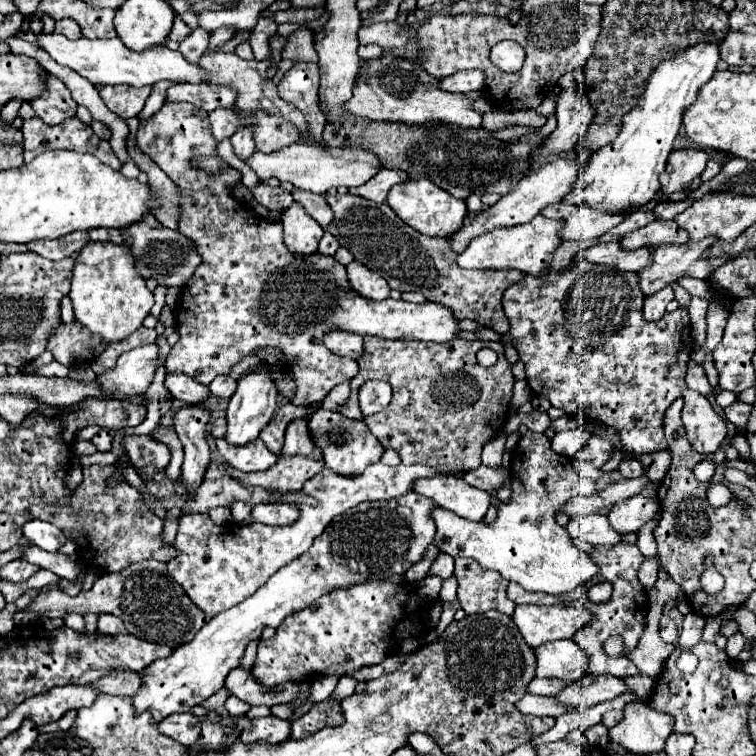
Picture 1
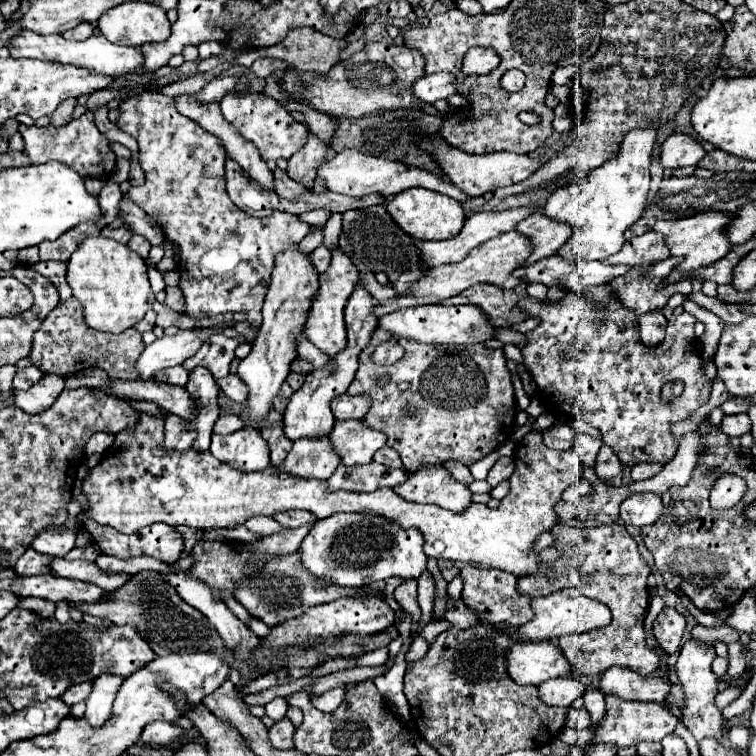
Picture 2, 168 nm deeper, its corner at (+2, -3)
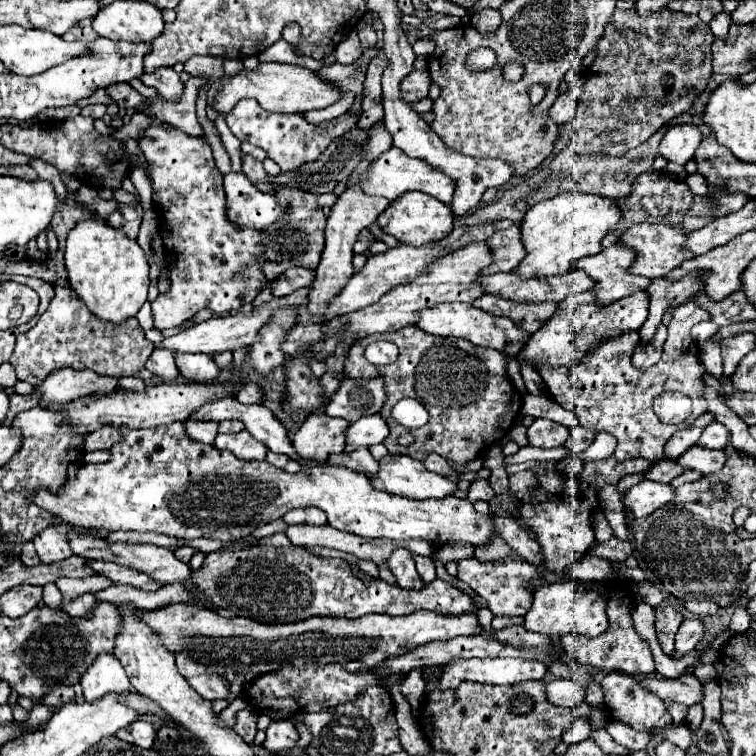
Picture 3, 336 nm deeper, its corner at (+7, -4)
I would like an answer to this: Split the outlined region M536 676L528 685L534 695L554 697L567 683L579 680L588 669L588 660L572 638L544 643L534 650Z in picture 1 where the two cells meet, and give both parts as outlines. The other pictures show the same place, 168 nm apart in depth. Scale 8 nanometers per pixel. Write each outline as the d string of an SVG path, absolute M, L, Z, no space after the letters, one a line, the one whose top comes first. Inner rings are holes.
M572 638L544 643L534 650L536 676L562 679L565 683L579 680L588 669L588 660Z
M535 676L528 685L528 692L534 695L542 695L547 697L554 697L559 694L567 683L562 679L557 678L540 678Z

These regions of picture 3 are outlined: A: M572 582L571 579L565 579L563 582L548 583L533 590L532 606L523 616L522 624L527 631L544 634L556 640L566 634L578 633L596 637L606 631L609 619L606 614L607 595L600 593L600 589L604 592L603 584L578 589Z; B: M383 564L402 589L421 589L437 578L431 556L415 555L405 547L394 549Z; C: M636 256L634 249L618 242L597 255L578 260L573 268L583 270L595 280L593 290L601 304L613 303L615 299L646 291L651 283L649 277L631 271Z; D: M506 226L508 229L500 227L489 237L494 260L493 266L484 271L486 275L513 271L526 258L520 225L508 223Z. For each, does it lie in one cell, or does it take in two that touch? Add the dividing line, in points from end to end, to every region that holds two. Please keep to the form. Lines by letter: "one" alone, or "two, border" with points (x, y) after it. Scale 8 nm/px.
A: one
B: two, border (415, 555), (413, 561), (416, 572), (425, 584)
C: one
D: one

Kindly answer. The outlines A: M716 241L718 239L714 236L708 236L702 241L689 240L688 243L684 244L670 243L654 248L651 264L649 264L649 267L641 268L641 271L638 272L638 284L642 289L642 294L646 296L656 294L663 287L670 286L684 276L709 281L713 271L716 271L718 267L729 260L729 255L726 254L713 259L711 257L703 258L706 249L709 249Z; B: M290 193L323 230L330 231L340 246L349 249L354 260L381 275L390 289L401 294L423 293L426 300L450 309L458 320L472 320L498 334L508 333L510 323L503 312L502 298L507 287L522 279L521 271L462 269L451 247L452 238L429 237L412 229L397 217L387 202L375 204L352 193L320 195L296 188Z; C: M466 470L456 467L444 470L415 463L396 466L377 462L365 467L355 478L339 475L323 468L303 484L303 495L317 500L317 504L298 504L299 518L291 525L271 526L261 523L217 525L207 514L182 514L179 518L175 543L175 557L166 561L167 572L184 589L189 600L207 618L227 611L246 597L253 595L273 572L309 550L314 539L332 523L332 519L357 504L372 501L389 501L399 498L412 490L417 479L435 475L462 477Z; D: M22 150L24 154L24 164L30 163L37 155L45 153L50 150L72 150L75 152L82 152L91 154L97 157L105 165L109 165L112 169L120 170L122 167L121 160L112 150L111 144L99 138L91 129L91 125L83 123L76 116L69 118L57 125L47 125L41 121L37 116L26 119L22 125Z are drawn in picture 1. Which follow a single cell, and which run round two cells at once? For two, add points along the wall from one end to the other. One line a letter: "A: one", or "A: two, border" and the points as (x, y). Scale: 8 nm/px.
A: one
B: two, border (326, 195), (325, 200), (333, 214), (328, 230)
C: one
D: one

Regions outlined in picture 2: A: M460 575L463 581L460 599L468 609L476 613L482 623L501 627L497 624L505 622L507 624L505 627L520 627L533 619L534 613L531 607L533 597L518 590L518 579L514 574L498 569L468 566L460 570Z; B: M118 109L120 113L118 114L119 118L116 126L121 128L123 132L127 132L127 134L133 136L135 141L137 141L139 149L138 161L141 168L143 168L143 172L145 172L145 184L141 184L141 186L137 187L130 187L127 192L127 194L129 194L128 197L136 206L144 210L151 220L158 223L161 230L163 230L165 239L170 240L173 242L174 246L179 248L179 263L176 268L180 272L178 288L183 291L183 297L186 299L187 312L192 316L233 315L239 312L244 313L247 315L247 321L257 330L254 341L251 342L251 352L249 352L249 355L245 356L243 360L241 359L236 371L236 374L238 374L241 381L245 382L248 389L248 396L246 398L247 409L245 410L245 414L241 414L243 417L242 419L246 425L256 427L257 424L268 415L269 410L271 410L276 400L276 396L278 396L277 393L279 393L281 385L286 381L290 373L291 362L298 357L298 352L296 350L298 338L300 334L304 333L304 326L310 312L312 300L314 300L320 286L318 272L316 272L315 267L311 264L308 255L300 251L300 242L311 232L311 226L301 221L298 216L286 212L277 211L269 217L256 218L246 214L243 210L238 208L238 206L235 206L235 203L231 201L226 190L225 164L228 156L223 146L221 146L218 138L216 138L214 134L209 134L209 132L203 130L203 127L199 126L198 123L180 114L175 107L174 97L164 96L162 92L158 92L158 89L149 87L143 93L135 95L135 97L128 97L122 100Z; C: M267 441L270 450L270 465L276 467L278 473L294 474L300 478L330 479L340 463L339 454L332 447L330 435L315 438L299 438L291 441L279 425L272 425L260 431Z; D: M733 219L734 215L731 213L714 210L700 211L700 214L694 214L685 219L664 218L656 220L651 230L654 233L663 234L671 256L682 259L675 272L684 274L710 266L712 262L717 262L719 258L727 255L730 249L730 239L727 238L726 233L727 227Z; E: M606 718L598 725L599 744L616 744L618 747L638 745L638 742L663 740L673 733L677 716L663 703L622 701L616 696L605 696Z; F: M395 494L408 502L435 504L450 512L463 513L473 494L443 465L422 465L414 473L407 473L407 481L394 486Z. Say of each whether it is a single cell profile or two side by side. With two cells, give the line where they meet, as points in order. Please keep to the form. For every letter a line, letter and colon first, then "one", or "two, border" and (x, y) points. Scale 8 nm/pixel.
A: one
B: two, border (299, 245), (289, 245), (275, 257), (268, 288), (261, 306), (261, 321), (257, 330)
C: two, border (292, 441), (285, 458), (276, 467)
D: one
E: one
F: one

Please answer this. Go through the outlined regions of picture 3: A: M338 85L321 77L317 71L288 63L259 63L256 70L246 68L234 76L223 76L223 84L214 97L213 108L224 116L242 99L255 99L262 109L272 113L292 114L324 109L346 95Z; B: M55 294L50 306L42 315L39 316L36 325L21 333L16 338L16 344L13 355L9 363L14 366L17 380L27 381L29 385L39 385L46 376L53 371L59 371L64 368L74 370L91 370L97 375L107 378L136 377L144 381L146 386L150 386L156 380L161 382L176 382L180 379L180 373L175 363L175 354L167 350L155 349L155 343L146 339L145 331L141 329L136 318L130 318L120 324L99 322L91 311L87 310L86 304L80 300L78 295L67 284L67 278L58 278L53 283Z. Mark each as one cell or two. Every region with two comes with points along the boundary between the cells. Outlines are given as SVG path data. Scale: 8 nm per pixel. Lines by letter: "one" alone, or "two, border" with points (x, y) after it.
A: one
B: two, border (154, 347), (144, 366), (156, 379)

